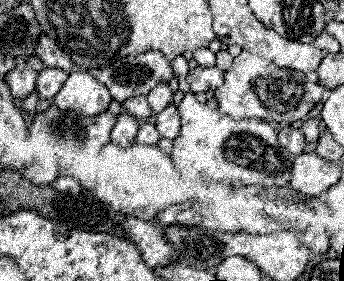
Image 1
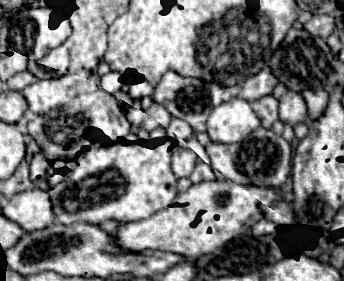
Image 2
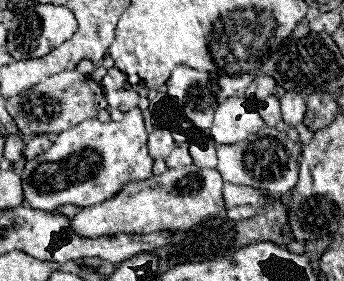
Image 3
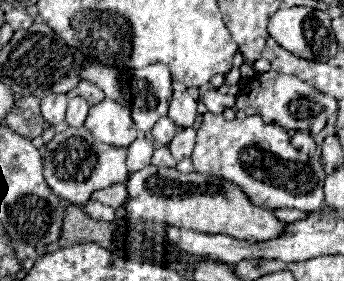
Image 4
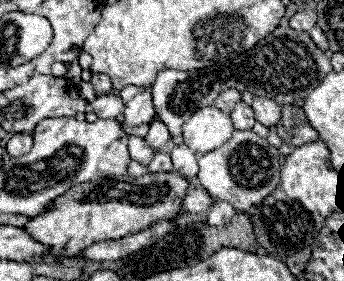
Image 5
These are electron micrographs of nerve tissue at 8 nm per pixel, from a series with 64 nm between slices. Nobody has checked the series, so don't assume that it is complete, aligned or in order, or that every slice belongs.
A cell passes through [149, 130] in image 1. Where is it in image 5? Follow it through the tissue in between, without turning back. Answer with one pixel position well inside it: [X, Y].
[162, 163]

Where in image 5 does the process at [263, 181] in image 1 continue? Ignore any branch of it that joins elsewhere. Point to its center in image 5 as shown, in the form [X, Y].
[67, 152]

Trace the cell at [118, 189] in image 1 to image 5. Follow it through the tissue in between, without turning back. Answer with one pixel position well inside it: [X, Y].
[115, 208]

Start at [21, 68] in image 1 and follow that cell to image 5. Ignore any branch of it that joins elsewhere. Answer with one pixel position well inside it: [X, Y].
[266, 111]

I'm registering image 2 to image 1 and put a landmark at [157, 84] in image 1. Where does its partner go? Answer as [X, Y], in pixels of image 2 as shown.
[162, 109]

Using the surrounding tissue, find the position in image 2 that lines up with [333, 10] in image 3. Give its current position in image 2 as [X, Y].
[325, 10]

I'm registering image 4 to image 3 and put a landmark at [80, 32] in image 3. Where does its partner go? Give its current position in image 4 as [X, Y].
[263, 32]

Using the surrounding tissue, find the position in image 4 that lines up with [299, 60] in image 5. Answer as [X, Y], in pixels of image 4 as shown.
[23, 55]

